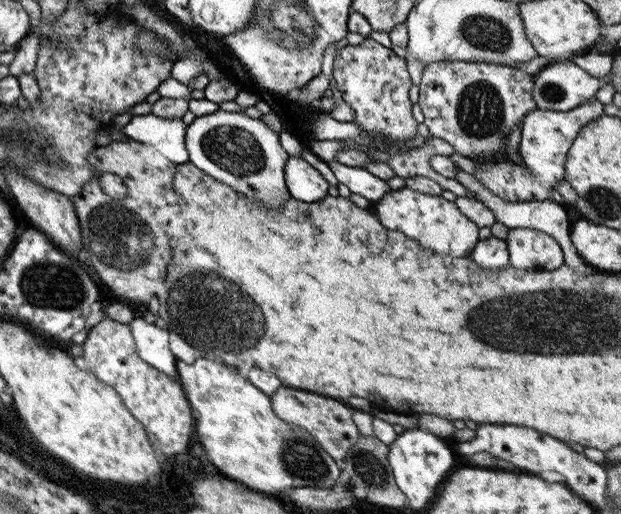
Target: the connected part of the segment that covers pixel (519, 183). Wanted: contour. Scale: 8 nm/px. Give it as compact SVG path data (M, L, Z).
M595 97L580 104L570 111L552 111L536 108L524 115L520 137L520 165L504 161L475 161L474 178L488 192L506 201L548 201L552 200L552 190L565 180L566 157L571 143L576 139L580 130L593 119L604 114L603 104Z

